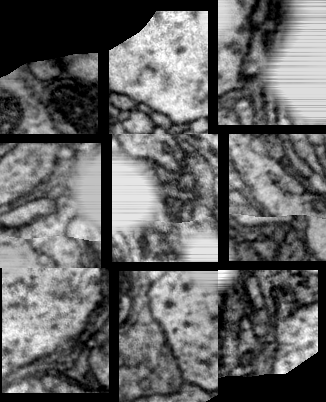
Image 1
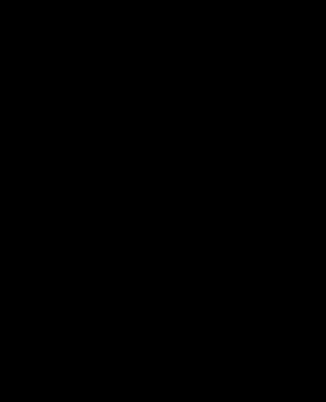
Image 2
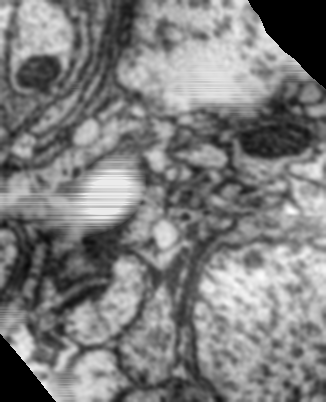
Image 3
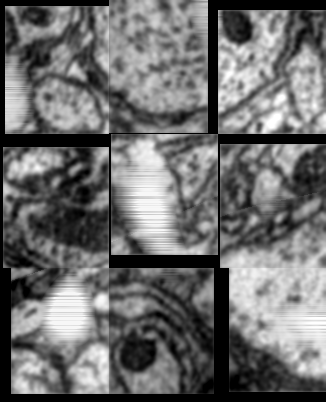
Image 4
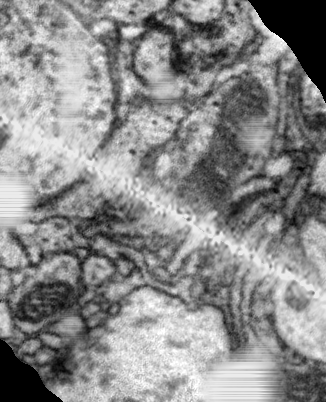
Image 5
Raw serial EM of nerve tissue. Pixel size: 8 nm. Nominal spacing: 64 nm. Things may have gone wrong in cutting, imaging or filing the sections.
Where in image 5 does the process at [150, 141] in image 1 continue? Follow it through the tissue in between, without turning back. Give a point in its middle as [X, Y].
[98, 269]

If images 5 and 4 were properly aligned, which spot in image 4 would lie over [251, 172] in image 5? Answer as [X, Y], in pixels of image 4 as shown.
[96, 264]

